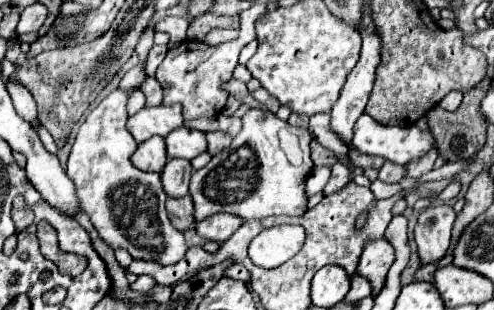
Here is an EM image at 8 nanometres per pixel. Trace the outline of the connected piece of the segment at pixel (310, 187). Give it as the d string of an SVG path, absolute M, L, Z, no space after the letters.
M314 167L312 175L308 177L308 183L306 183L306 195L312 197L316 193L320 193L324 189L324 185L328 183L330 179L330 167Z

